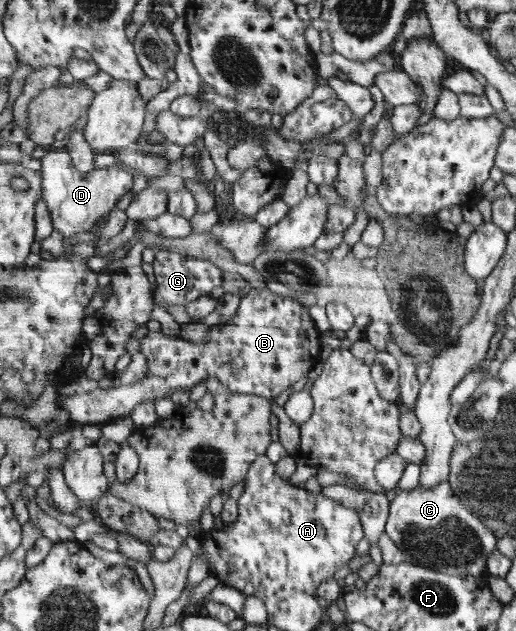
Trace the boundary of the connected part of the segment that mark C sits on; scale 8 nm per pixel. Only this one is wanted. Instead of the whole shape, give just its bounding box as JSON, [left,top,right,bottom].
[385,481,499,575]

